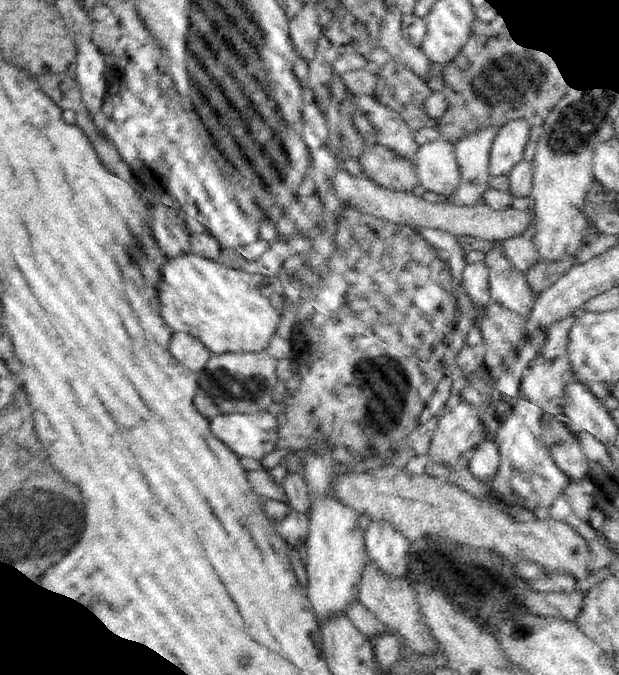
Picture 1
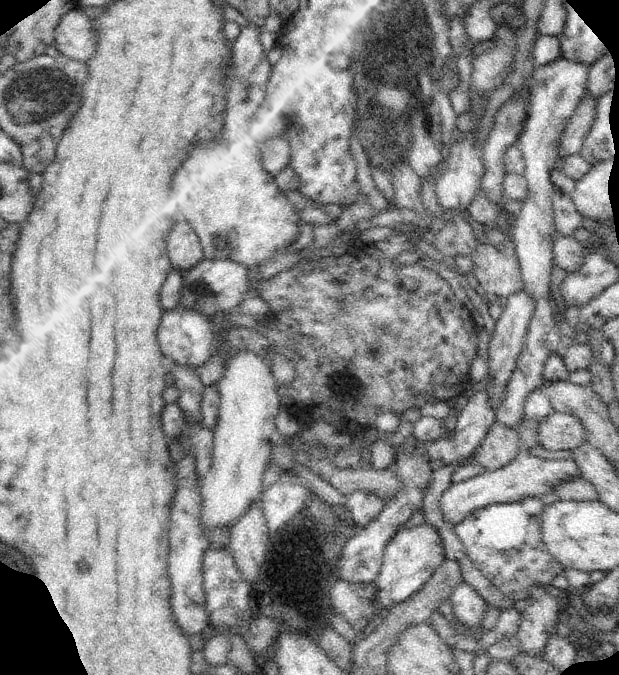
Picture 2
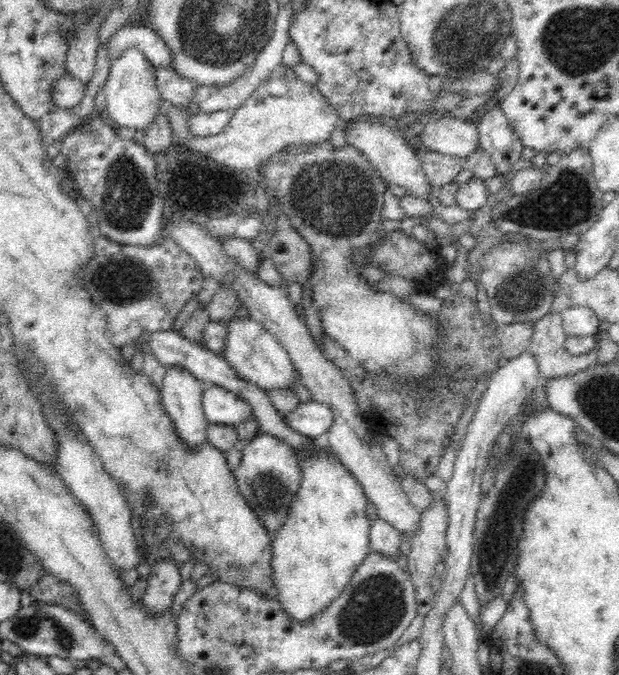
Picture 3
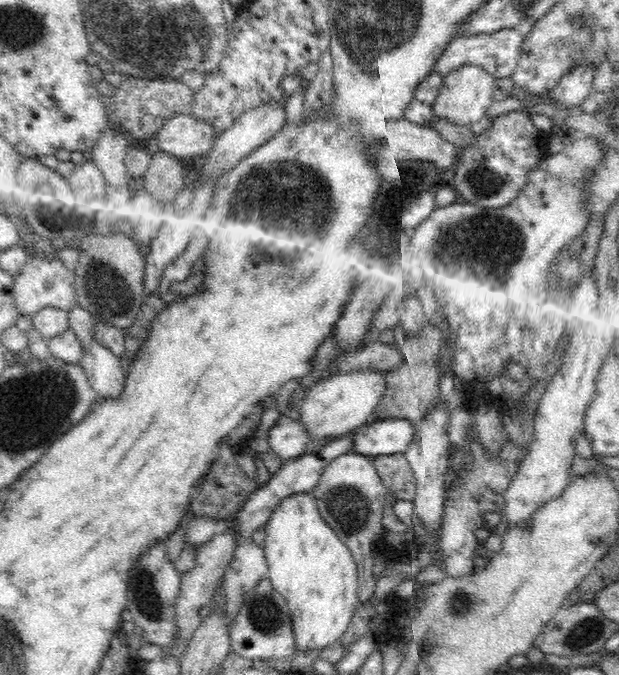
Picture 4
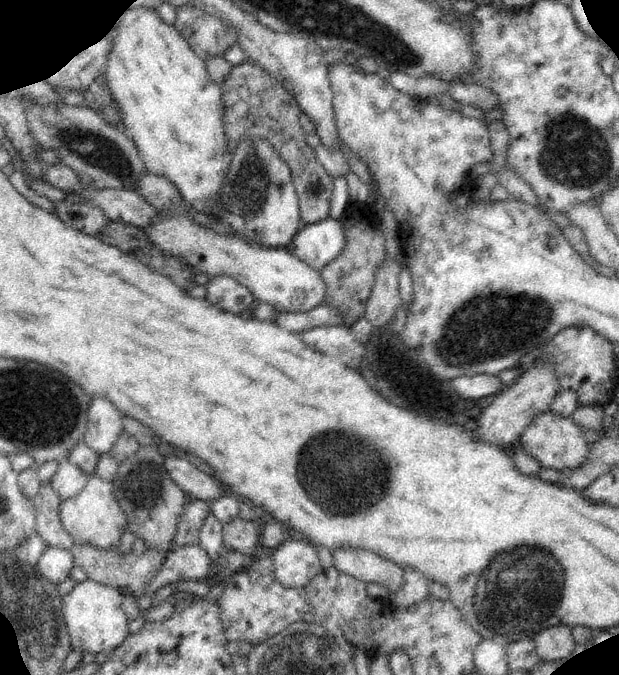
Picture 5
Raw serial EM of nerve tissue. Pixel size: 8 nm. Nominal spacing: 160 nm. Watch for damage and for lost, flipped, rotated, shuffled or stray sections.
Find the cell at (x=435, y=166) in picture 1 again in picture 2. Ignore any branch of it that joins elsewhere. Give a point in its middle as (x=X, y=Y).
(x=508, y=337)

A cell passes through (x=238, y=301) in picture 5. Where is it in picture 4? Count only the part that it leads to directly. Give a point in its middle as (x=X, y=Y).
(x=290, y=439)

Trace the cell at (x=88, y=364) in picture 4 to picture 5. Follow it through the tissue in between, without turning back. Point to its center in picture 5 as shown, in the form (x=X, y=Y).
(x=104, y=420)

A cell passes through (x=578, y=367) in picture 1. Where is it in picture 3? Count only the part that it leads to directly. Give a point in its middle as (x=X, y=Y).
(x=453, y=21)

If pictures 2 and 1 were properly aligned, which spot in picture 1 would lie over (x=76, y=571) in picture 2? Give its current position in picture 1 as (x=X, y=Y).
(x=249, y=670)

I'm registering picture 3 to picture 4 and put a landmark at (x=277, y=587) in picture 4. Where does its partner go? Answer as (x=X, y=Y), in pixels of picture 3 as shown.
(x=362, y=581)

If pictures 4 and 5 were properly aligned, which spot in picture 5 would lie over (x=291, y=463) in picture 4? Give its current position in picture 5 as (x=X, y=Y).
(x=237, y=254)

